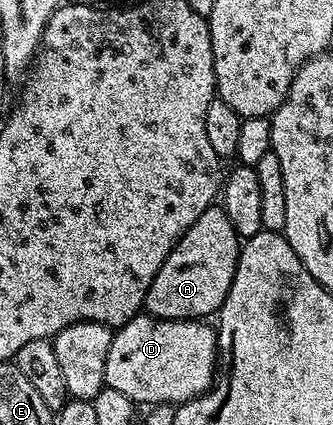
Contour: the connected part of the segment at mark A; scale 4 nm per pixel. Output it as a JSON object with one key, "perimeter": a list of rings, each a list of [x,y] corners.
{"perimeter":[[[223,207],[207,208],[180,236],[166,262],[158,270],[144,299],[143,311],[160,320],[194,320],[219,313],[238,266],[242,238],[234,230]]]}

